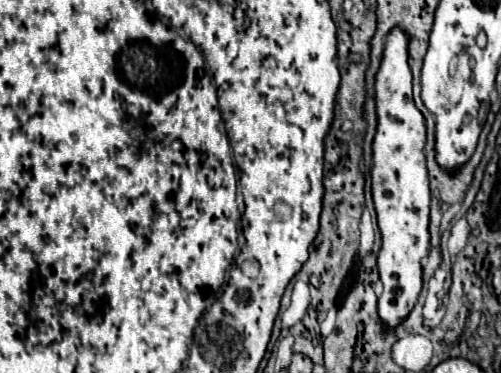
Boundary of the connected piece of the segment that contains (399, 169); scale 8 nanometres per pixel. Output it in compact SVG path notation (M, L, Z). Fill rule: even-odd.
M394 27L386 35L382 61L376 73L376 115L378 127L372 143L372 197L382 233L378 271L384 293L378 299L378 313L386 327L396 327L414 307L422 289L422 259L430 249L428 211L430 189L426 171L426 119L412 99L412 71L408 65L408 35Z

